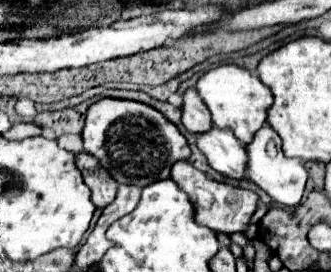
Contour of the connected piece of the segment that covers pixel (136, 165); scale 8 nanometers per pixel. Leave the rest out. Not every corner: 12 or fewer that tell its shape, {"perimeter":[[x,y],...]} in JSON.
{"perimeter":[[141,102],[89,108],[83,148],[119,184],[169,178],[185,136]]}

